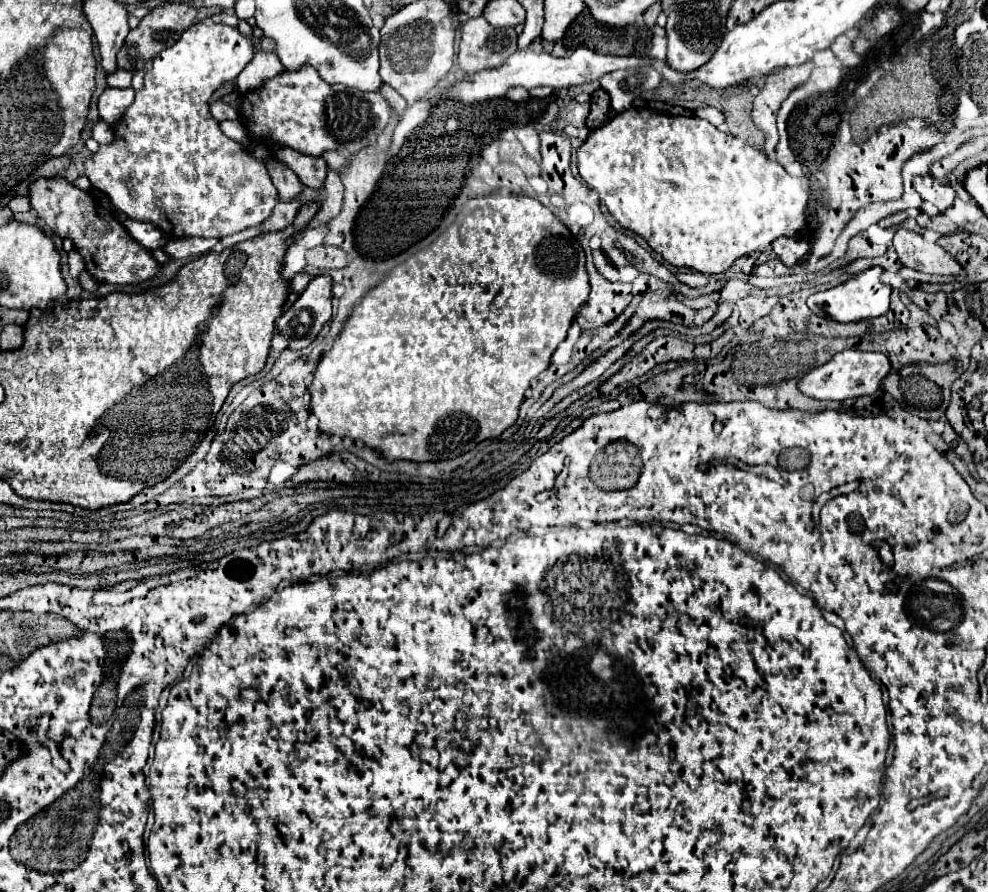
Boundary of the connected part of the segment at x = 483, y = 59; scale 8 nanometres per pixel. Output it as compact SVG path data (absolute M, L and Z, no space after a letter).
M484 17L468 19L462 25L462 37L458 45L458 63L466 73L476 73L486 67L498 67L516 51L516 39L512 27L490 27Z

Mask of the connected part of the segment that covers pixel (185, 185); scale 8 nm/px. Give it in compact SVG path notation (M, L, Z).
M204 19L186 29L170 49L158 53L150 63L144 89L136 93L136 101L114 127L116 139L110 145L102 145L96 155L84 161L90 183L106 193L118 211L130 219L152 221L168 239L226 237L268 219L276 205L278 191L272 185L266 165L254 159L240 143L228 139L208 111L210 95L222 83L236 81L256 51L274 51L274 41L266 35L246 37L238 27L214 23L212 19Z

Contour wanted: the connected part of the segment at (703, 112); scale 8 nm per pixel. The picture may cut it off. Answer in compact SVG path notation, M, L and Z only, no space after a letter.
M702 107L702 109L696 111L696 115L702 117L702 119L706 119L706 121L710 121L714 127L720 127L720 125L724 123L722 111L718 111L718 109L714 109L714 107Z

